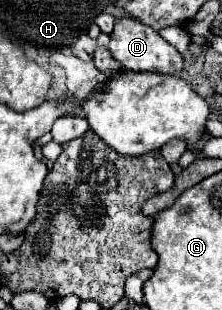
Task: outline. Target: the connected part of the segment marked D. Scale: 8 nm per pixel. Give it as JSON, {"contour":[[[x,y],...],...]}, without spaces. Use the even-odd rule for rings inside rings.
{"contour":[[[123,16],[115,22],[111,42],[107,48],[113,54],[113,58],[117,58],[123,64],[125,70],[159,72],[159,74],[169,74],[169,76],[183,70],[183,56],[179,54],[179,50],[173,44],[169,44],[167,40],[163,40],[157,30],[153,30],[151,26],[147,26],[139,20],[133,20],[129,16]]]}

